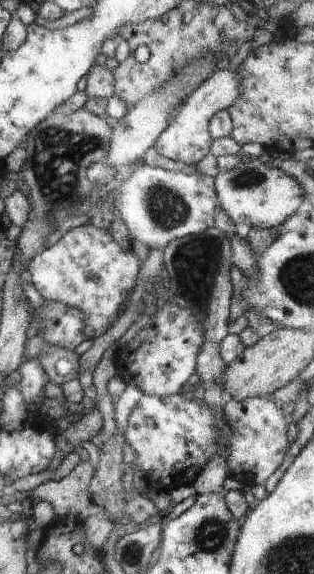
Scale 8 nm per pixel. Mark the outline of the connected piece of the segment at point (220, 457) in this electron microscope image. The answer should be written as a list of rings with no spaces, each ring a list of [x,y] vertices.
[[[222,447],[214,459],[202,469],[202,472],[193,484],[197,494],[216,493],[216,495],[222,495],[224,497],[227,493],[224,489],[224,481],[229,477],[227,456],[228,451]]]

